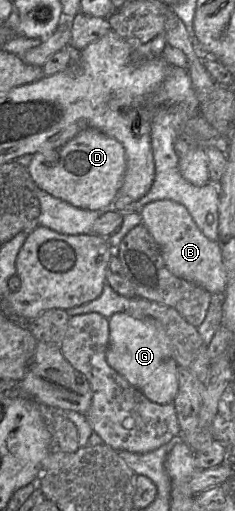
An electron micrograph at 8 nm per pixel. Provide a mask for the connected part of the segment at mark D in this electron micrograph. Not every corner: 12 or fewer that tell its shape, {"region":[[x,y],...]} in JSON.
{"region":[[97,129],[34,154],[35,184],[77,208],[118,197],[124,146]]}

